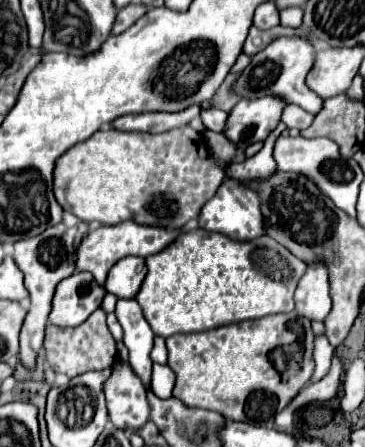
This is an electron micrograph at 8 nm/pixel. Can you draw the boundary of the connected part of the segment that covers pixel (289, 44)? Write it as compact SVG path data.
M280 37L272 41L266 49L258 51L250 57L248 67L236 77L232 83L232 93L242 99L258 99L258 97L278 97L286 105L298 105L308 113L316 115L322 109L322 99L304 83L308 71L314 63L314 45L308 39L300 37Z

